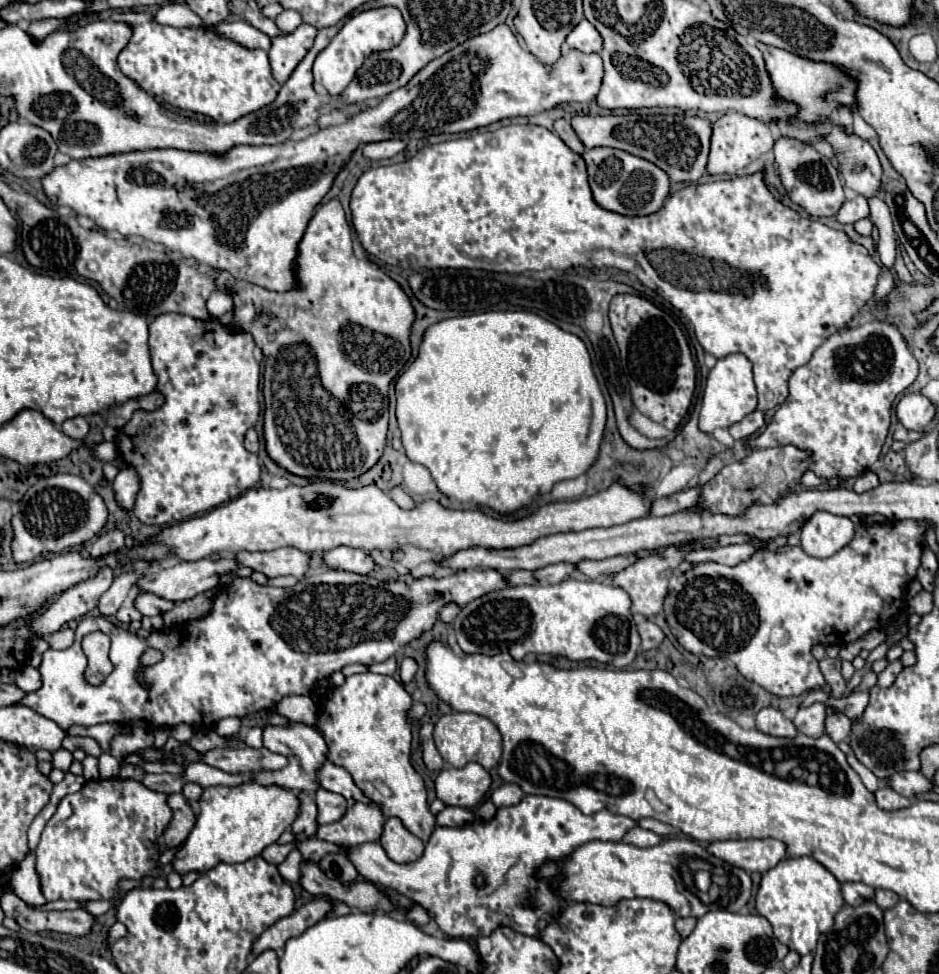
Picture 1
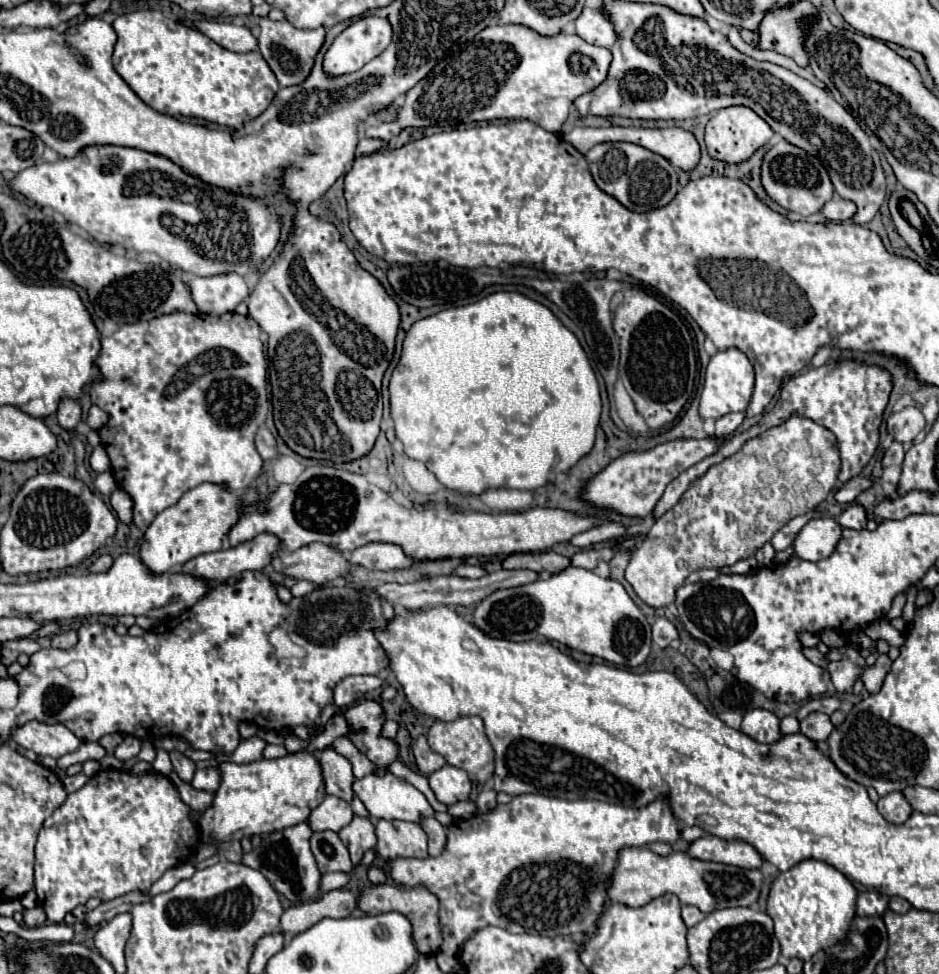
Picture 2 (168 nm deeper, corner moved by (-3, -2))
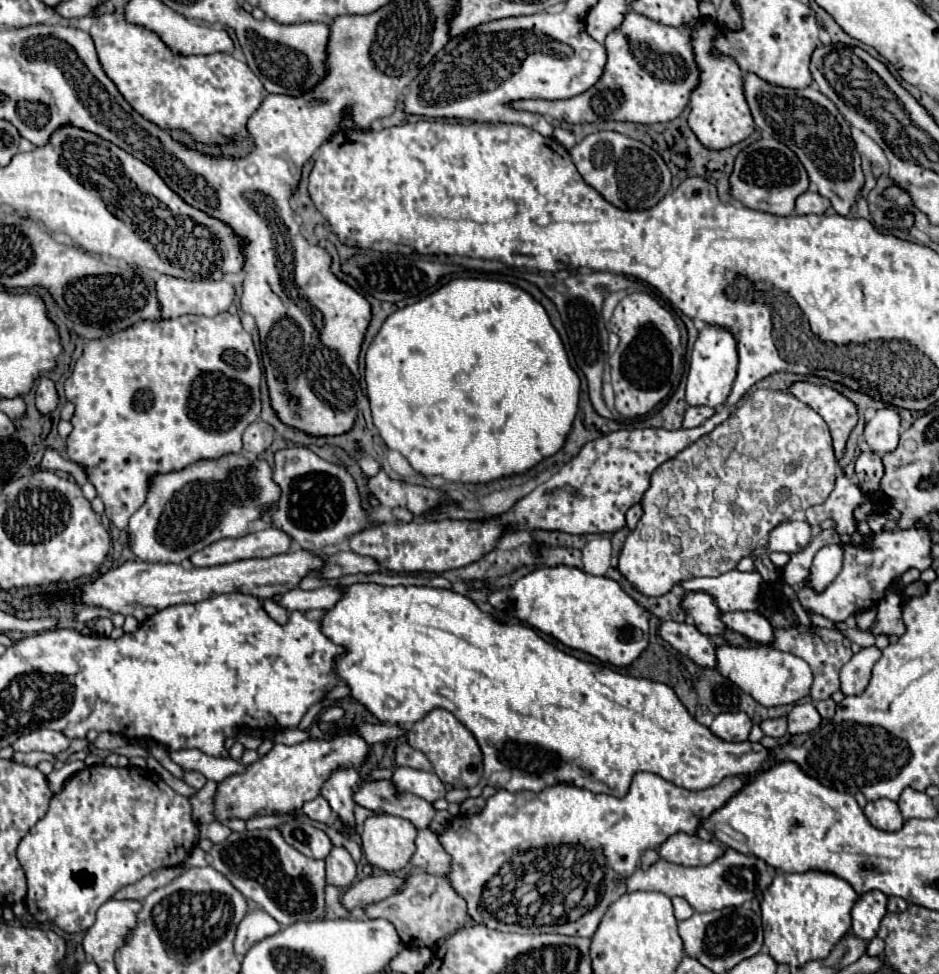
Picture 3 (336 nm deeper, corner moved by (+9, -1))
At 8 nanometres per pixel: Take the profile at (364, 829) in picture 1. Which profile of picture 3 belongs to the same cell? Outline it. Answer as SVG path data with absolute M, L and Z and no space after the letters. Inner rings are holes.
M333 846L329 856L325 858L327 864L327 884L333 884L337 888L349 888L355 880L355 862L351 854L345 848Z

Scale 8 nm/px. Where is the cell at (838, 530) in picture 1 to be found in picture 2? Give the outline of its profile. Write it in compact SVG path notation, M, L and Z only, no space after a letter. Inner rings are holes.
M831 517L811 519L795 537L795 555L807 561L827 559L835 551L841 531L841 525Z

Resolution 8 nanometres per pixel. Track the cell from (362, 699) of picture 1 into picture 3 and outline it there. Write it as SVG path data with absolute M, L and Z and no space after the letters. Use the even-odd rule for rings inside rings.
M429 828L419 830L415 844L417 844L417 852L411 858L411 864L415 868L421 868L427 874L435 874L435 876L443 876L443 878L449 876L451 856L447 856L447 852L439 844L439 838L433 830L429 830Z

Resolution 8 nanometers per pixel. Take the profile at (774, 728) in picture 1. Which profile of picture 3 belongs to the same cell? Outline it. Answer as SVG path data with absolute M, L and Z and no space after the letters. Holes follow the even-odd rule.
M729 712L729 714L719 714L711 722L711 732L719 736L721 740L731 740L731 742L745 742L751 730L751 720L745 712Z

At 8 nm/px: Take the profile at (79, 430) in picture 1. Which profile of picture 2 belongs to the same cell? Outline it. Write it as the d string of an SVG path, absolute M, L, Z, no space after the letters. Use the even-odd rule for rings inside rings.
M63 399L61 405L59 405L59 411L57 411L57 419L59 419L59 425L67 431L75 429L77 423L81 421L81 407L77 401L71 401L71 399Z

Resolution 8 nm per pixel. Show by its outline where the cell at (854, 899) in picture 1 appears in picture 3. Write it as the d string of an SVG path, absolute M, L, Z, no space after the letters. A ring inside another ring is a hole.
M873 890L873 892L863 894L851 910L855 936L869 942L877 934L879 924L885 914L887 914L887 896L883 892Z

